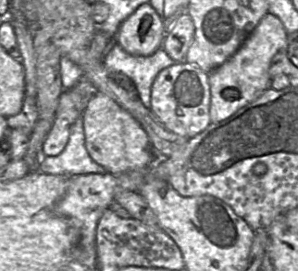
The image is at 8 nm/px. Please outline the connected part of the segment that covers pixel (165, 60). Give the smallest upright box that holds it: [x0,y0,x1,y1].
[104,39,176,108]

